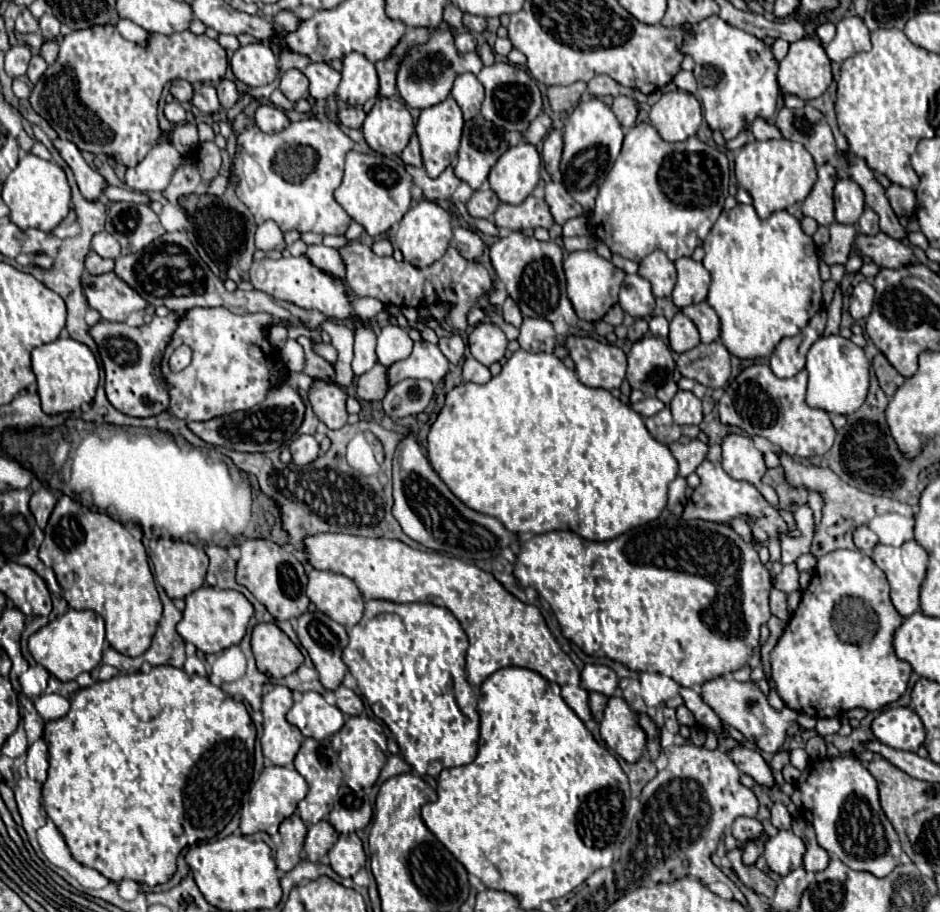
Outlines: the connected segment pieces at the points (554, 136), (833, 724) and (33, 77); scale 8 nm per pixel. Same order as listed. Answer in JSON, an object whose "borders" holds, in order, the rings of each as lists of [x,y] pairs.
{"borders":[[[[551,130],[545,140],[543,140],[543,164],[545,170],[549,174],[555,174],[559,170],[559,162],[561,162],[561,152],[563,152],[563,138],[561,138],[561,130]]],[[[818,718],[816,730],[819,735],[826,736],[835,734],[841,727],[839,718]]],[[[35,54],[35,56],[31,58],[31,62],[29,62],[27,76],[29,76],[29,80],[31,80],[33,84],[37,84],[37,80],[45,74],[45,70],[47,70],[47,62],[45,62],[39,54]]]]}

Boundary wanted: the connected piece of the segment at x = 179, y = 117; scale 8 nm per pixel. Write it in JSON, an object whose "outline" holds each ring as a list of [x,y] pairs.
{"outline":[[[179,102],[165,104],[165,116],[167,116],[167,120],[173,122],[173,124],[185,122],[185,108],[183,108]]]}

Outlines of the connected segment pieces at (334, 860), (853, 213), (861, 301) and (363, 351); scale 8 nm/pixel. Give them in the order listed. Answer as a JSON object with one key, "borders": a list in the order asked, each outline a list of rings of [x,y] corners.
{"borders":[[[[355,832],[339,836],[337,844],[329,850],[329,860],[331,860],[331,868],[341,878],[355,876],[365,866],[367,860],[359,836]]],[[[843,178],[835,184],[835,220],[841,224],[857,224],[865,204],[863,204],[863,190],[861,186],[851,180]]],[[[863,280],[853,288],[851,294],[851,304],[849,304],[849,312],[855,320],[867,318],[873,310],[873,296],[875,296],[875,288],[871,282]]],[[[357,322],[355,330],[355,358],[353,358],[353,372],[355,376],[365,374],[377,364],[377,354],[375,354],[375,334],[371,330],[371,324],[361,324]]]]}

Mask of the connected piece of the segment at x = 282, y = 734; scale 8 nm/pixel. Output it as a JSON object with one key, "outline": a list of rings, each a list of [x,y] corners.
{"outline":[[[275,686],[263,696],[262,752],[277,766],[291,766],[293,758],[303,742],[303,734],[297,726],[285,720],[285,714],[293,706],[293,696],[287,686]]]}

